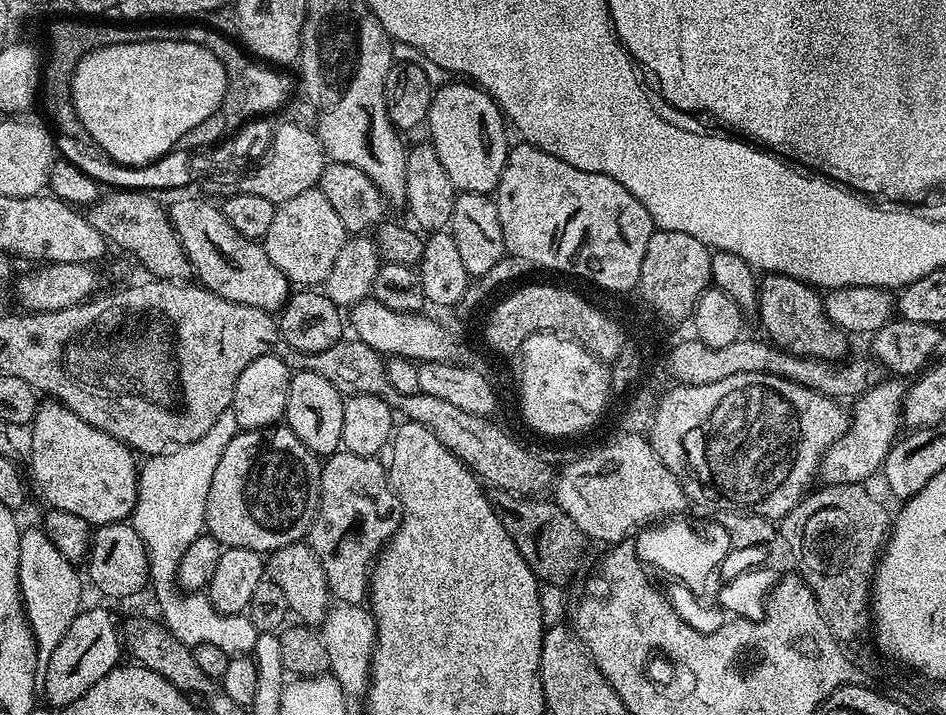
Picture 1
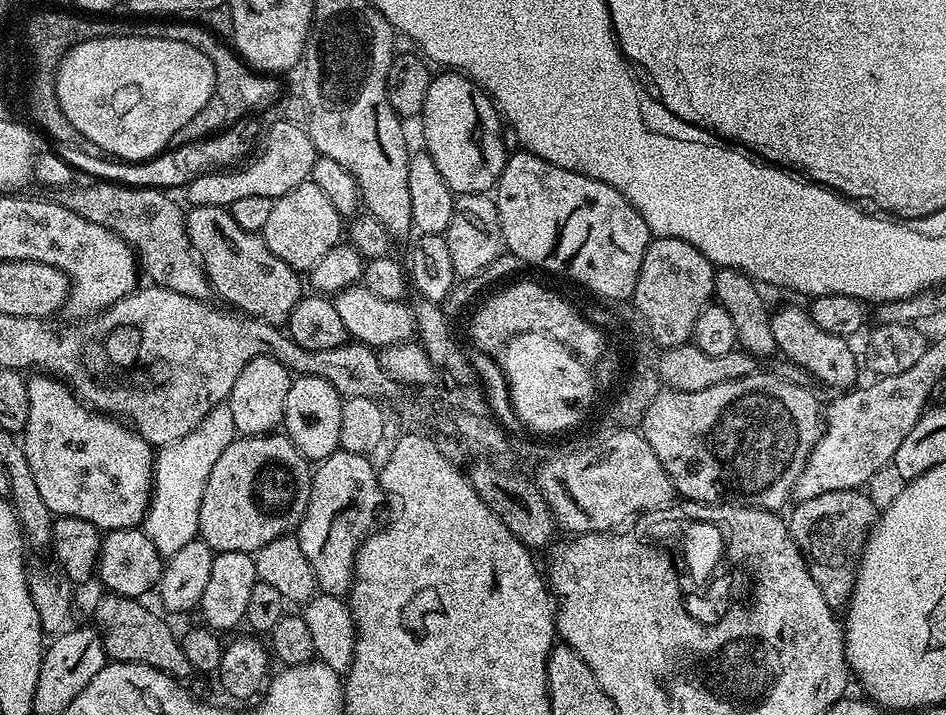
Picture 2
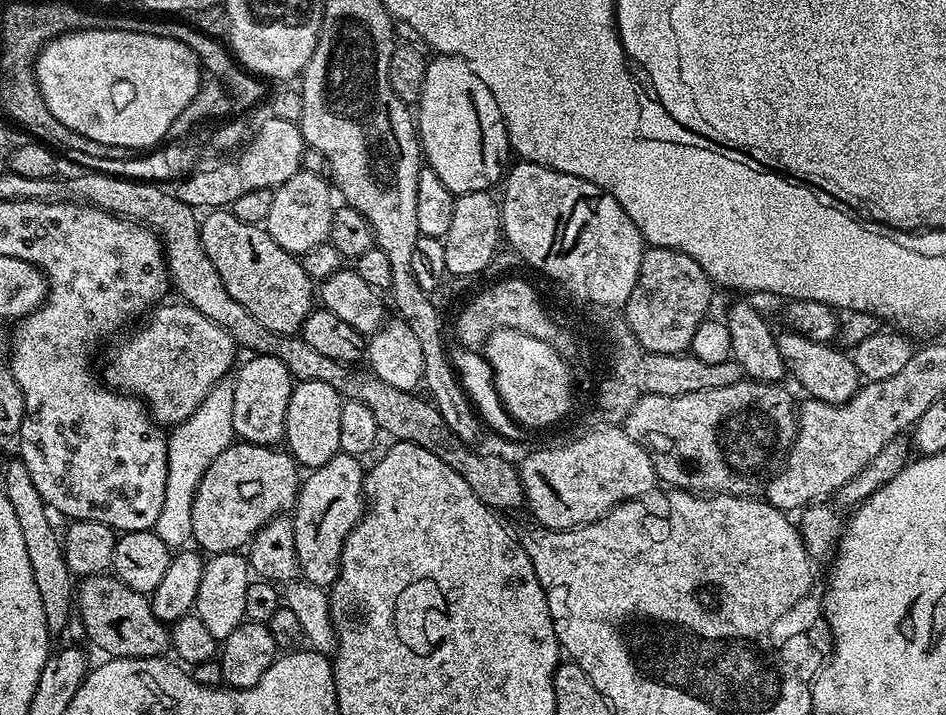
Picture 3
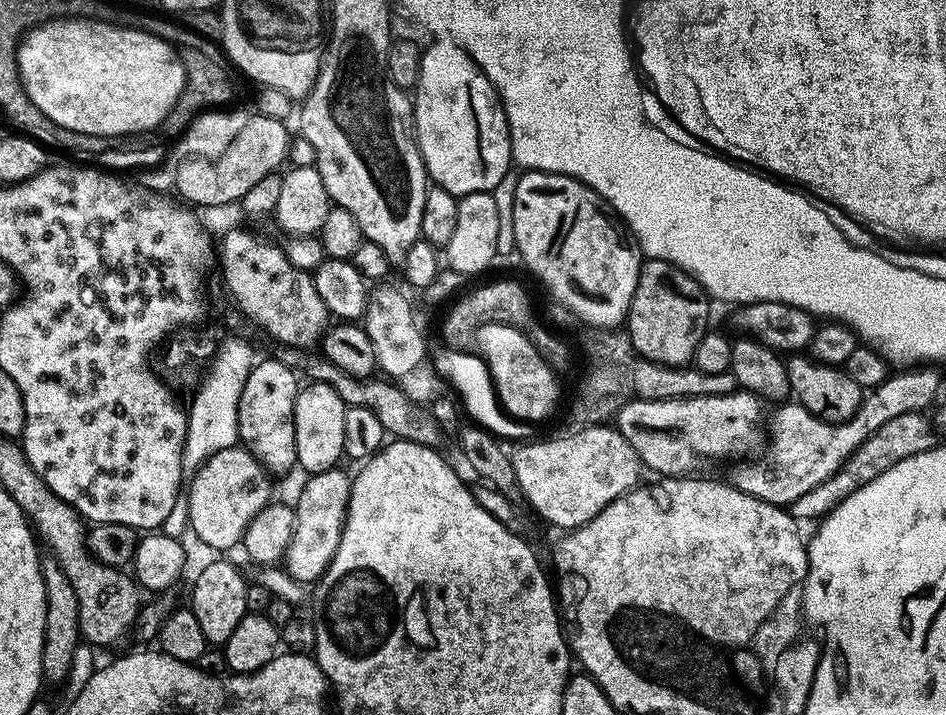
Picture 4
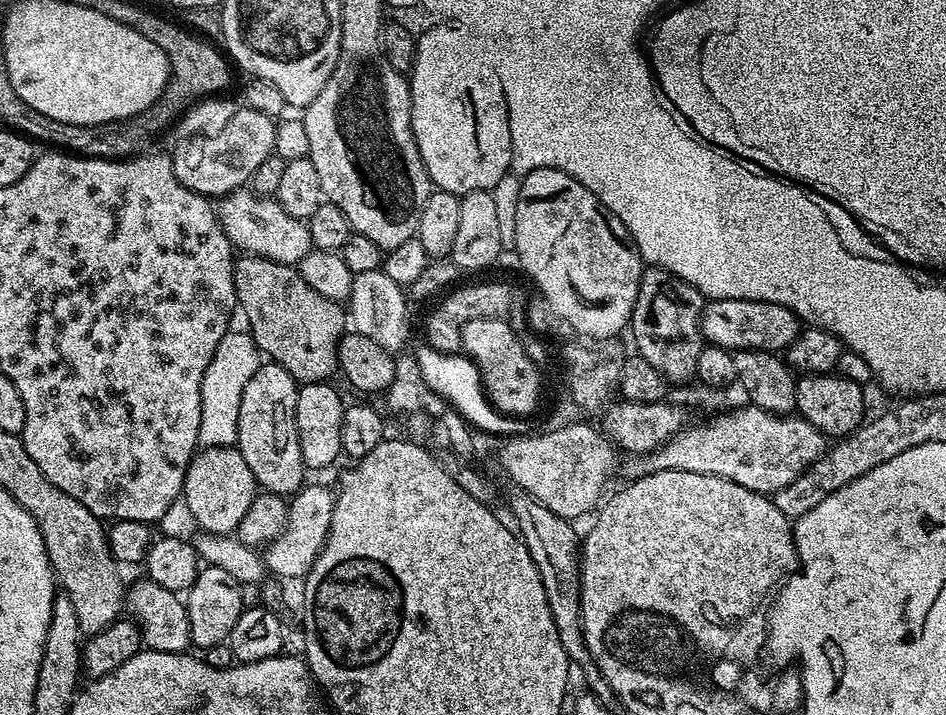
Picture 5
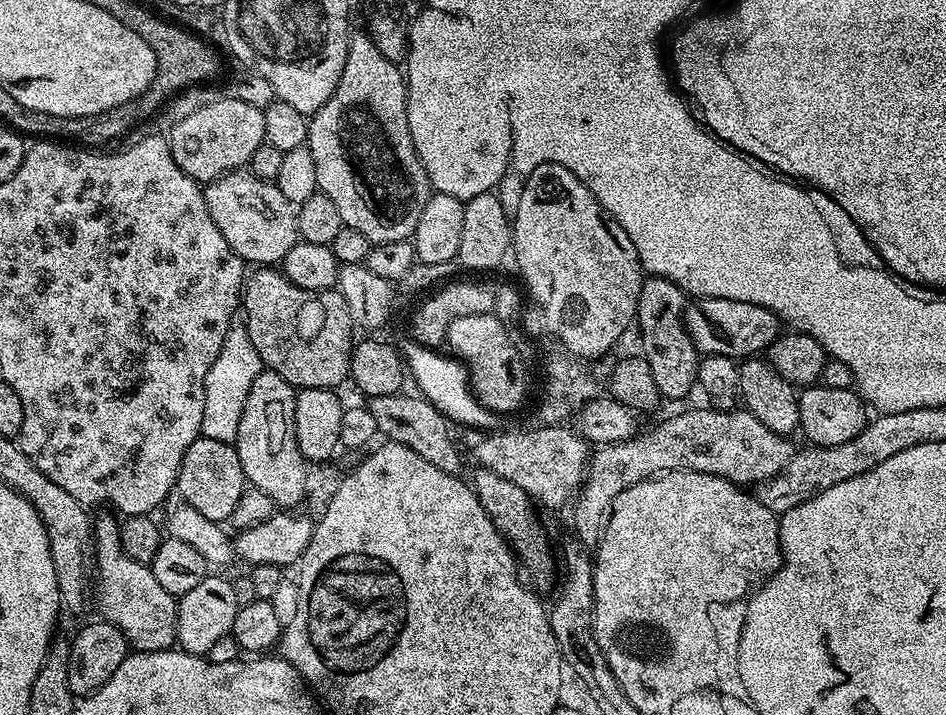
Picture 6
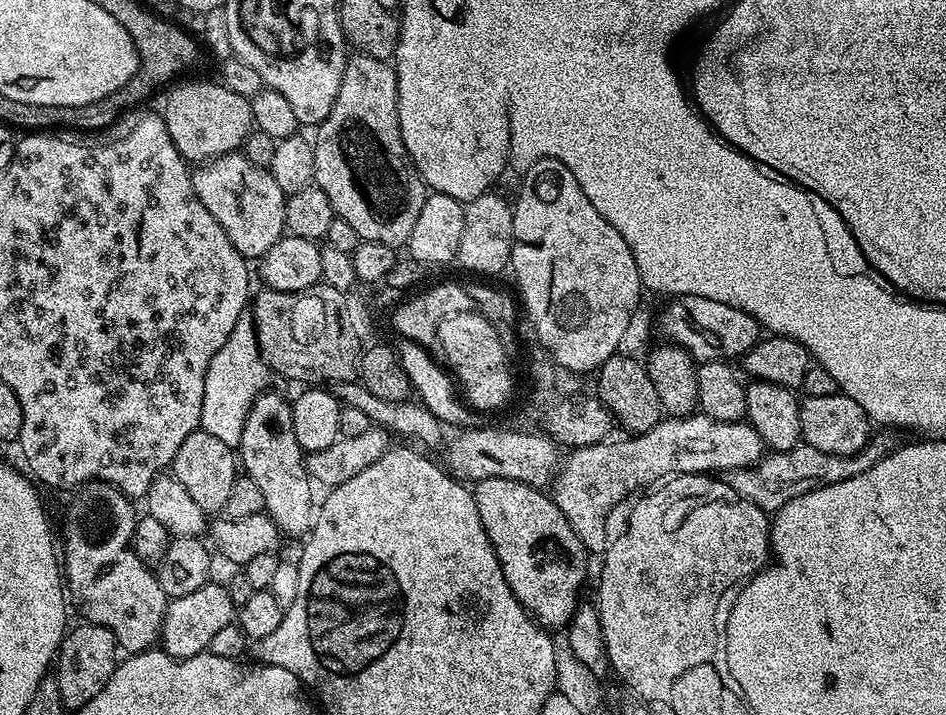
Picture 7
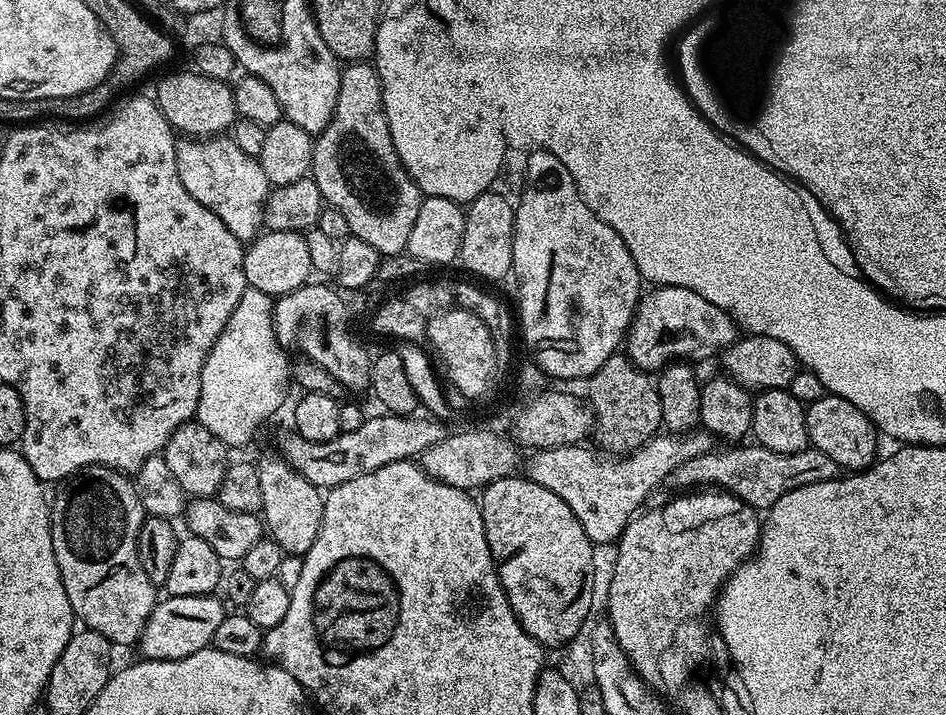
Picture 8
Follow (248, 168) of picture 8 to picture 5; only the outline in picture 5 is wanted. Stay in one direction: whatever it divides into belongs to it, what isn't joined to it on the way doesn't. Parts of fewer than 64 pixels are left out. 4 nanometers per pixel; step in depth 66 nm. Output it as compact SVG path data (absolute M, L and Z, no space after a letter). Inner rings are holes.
M247 187L229 192L218 204L220 228L233 249L249 256L261 256L279 264L299 265L308 252L313 251L310 230L303 220L296 220L270 196L259 196ZM241 248L241 249L240 249Z

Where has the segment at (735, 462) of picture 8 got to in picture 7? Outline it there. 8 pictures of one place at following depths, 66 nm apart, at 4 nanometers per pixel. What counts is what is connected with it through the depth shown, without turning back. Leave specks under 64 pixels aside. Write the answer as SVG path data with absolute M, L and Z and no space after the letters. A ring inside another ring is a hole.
M869 439L866 447L861 452L854 453L853 456L826 454L803 442L788 452L769 451L755 466L735 468L727 473L726 482L742 499L754 502L763 512L774 514L782 506L786 506L790 498L798 498L821 486L846 482L846 478L854 478L854 474L862 474L870 470L870 466L877 464L890 448L886 441L876 439Z

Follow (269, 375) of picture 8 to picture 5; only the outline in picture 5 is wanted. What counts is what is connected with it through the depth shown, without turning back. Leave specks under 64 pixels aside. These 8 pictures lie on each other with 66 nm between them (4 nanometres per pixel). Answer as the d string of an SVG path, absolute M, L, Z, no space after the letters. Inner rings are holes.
M229 330L218 342L210 366L206 366L202 378L202 420L198 430L200 444L205 448L227 448L235 445L238 434L238 406L242 406L242 390L246 382L254 378L262 363L262 353L247 330Z

